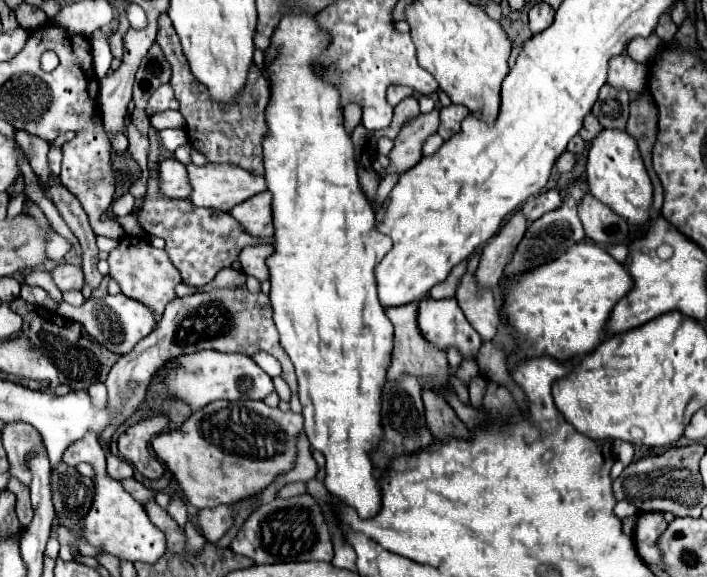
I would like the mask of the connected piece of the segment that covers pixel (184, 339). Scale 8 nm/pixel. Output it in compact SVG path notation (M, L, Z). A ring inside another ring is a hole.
M246 287L206 289L190 297L174 299L166 307L166 313L162 315L162 321L156 325L156 329L148 337L144 337L128 355L122 355L114 363L106 379L108 411L126 411L124 415L128 415L128 411L132 411L132 407L136 407L136 403L144 399L144 387L148 387L152 375L160 371L164 363L170 363L180 355L192 355L204 349L222 351L222 353L244 353L244 355L266 351L280 361L282 365L280 377L288 383L290 391L296 393L294 365L278 341L278 331L272 321L272 307L268 295L264 293L254 295ZM130 381L136 381L136 391L128 387Z

